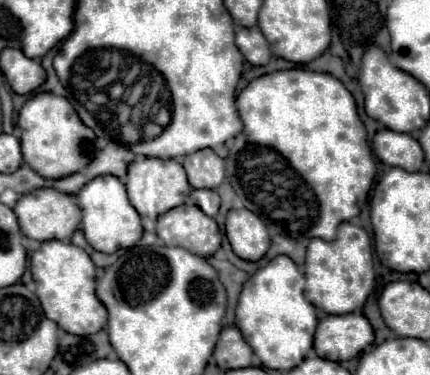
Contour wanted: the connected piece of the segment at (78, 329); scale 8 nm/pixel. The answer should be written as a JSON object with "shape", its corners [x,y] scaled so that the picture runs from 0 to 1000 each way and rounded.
{"shape":[[[112,640],[70,683],[70,725],[102,837],[112,837],[112,848],[121,848],[144,880],[177,896],[209,896],[247,869],[251,837],[219,779],[223,709],[191,661],[144,640]]]}

